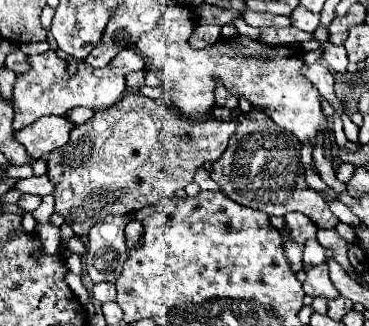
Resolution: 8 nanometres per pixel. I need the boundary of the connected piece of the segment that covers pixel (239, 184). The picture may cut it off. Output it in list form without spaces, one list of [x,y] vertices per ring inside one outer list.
[[[260,109],[240,115],[240,125],[230,137],[230,143],[220,159],[212,163],[210,177],[220,185],[220,191],[240,205],[260,209],[266,215],[286,215],[290,211],[304,213],[322,229],[334,229],[338,219],[328,209],[328,201],[306,183],[306,169],[300,163],[300,143],[288,137]]]

